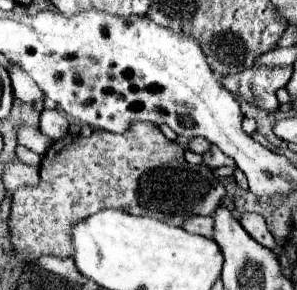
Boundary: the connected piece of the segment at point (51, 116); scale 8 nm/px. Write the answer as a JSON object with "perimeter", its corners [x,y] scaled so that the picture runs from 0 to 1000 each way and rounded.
{"perimeter":[[[148,376],[141,403],[135,403],[135,452],[168,479],[168,486],[195,486],[215,466],[229,466],[229,417],[202,383],[168,383]]]}

